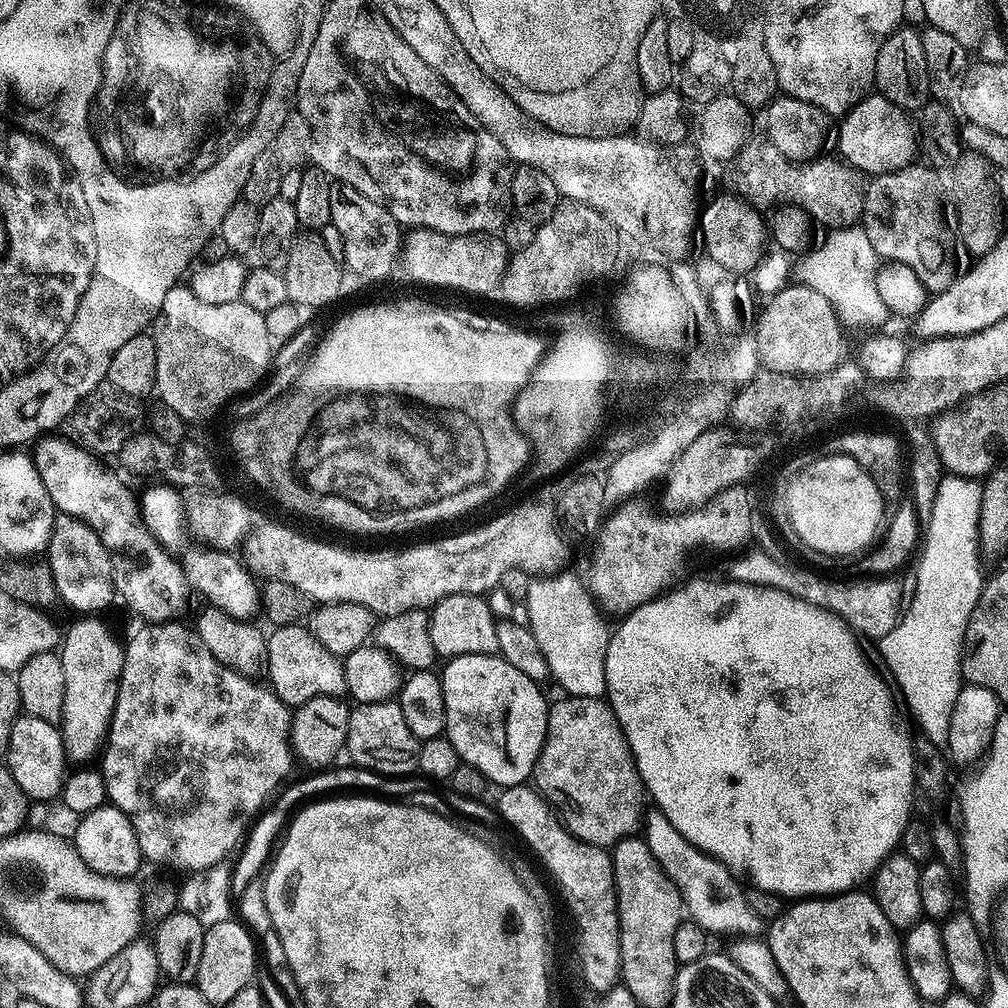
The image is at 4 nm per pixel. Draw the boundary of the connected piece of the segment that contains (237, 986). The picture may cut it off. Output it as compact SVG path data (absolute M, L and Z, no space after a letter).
M231 918L210 925L204 933L202 942L202 962L198 962L198 974L194 981L198 990L202 990L202 998L214 1006L223 1006L248 984L253 983L252 975L258 964L258 944L253 933L239 919Z

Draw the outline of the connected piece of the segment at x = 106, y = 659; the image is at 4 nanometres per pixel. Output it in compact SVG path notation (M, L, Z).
M86 616L74 623L68 630L65 629L58 655L65 671L66 689L63 698L62 712L58 727L63 740L64 755L72 763L87 763L96 752L101 749L108 727L111 724L114 706L117 702L117 686L124 665L123 645L112 636L107 626L100 618Z

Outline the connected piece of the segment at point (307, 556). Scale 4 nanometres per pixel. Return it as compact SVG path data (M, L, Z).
M520 504L517 508L494 517L481 528L460 532L457 536L446 537L445 540L432 540L429 544L416 544L413 548L402 549L401 552L351 552L350 549L339 548L336 544L307 540L302 533L295 532L284 524L258 524L242 540L242 561L253 576L265 576L264 580L268 582L277 580L280 583L289 583L320 604L358 602L380 618L437 604L450 594L488 594L491 588L495 589L499 585L506 570L520 568L533 578L548 578L559 573L564 564L564 540L560 537L562 528L558 523L558 512L553 505L551 508L548 504Z

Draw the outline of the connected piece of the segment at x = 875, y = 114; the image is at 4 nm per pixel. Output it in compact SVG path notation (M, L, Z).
M869 94L859 100L839 121L840 152L847 163L865 174L897 172L917 159L918 132L910 121L909 113L879 94Z

